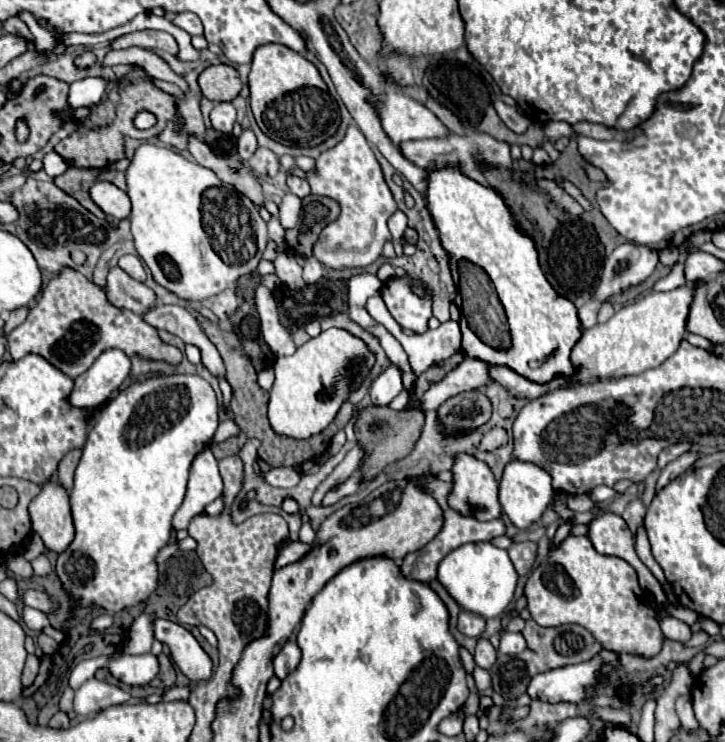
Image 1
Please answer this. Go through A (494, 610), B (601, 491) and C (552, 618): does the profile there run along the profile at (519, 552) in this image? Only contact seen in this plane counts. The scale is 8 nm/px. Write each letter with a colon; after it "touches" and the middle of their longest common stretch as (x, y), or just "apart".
A: touches (513, 564)
B: apart
C: touches (531, 569)

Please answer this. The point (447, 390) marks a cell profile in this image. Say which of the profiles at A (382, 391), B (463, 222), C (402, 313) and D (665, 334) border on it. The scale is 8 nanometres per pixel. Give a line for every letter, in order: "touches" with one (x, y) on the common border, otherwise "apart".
A: apart
B: touches (482, 359)
C: apart
D: touches (493, 374)

